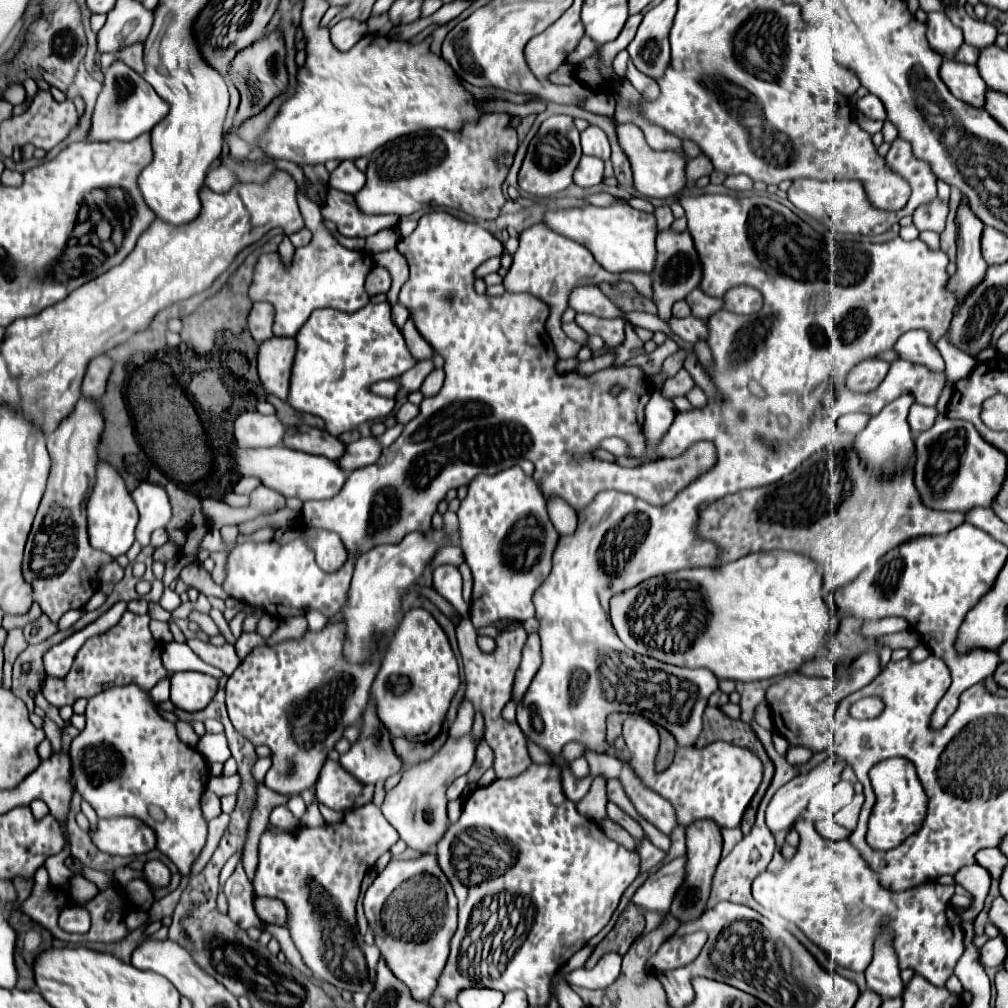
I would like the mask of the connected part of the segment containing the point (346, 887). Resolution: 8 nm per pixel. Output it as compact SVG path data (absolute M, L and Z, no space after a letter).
M366 804L346 812L340 824L300 828L294 836L264 832L260 838L260 862L254 878L256 896L280 898L288 906L288 930L314 978L334 984L338 990L372 992L380 952L364 944L356 926L356 900L368 862L376 862L398 842L396 830L380 808Z

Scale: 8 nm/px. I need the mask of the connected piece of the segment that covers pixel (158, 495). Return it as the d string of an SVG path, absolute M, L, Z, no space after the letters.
M141 482L132 492L132 498L140 512L140 522L136 526L136 540L143 547L150 546L150 536L154 530L164 528L172 518L172 506L168 494L162 486Z

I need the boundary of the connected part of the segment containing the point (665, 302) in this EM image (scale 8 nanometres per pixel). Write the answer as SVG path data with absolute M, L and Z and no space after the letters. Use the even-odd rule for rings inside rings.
M672 228L668 230L660 230L658 238L656 238L656 250L658 250L658 258L656 258L656 270L652 274L654 280L654 294L656 294L656 306L658 306L658 316L668 322L672 318L672 304L676 300L686 298L694 288L700 286L702 282L702 262L700 256L696 252L694 240L690 236L690 232L674 232Z

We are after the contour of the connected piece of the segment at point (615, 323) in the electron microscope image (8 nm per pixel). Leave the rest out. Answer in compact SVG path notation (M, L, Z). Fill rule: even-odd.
M576 314L576 324L588 336L600 336L606 350L614 350L624 342L624 318L598 318L592 314Z

